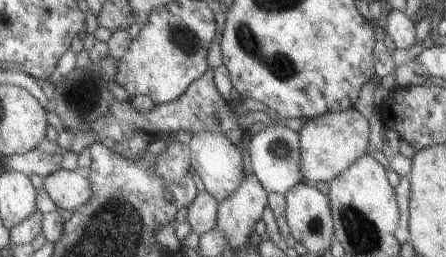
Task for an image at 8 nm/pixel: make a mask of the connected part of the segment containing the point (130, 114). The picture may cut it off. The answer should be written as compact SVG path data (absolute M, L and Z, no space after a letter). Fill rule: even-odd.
M210 69L182 98L157 104L151 111L140 111L129 101L115 99L111 111L86 129L97 135L97 142L104 143L127 159L143 159L153 141L165 139L179 131L190 131L193 135L201 131L213 131L227 135L235 145L241 146L243 135L247 132L241 125L241 117L245 112L239 113L235 105L229 105L227 101L215 83L215 69Z

